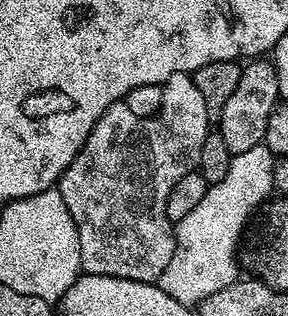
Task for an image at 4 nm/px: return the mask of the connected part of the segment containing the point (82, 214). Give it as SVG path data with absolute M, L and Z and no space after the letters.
M188 72L173 73L173 77L169 77L166 83L162 84L163 104L157 109L157 114L149 118L139 118L137 113L133 113L133 109L127 107L126 102L120 101L114 103L111 108L97 121L97 125L90 131L89 137L86 139L85 145L80 149L77 157L70 162L69 169L62 174L57 184L57 190L65 201L66 208L69 209L70 216L73 217L75 227L78 233L78 240L81 246L81 269L89 275L97 276L113 276L122 279L137 280L142 283L156 282L161 273L165 271L166 265L173 257L173 249L175 248L174 224L171 224L168 217L168 199L169 192L173 189L173 185L177 185L181 181L181 177L185 177L186 173L195 171L200 163L201 148L205 145L205 137L209 130L209 116L207 114L207 106L205 105L205 97L201 97L201 93L197 89L194 78Z

